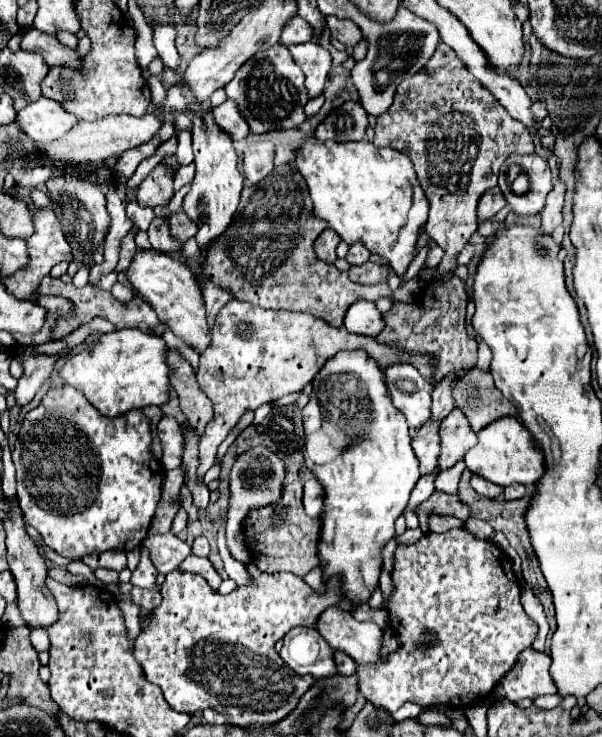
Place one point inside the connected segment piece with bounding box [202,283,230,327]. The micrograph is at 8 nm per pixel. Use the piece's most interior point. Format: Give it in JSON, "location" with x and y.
{"location":[214,299]}

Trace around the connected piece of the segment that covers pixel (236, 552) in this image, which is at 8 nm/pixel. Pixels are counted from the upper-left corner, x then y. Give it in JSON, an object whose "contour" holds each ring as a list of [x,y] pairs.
{"contour":[[[264,445],[252,447],[236,457],[236,461],[230,469],[230,505],[228,505],[228,519],[226,519],[226,537],[228,537],[228,549],[230,549],[232,557],[238,559],[240,563],[246,563],[246,551],[242,551],[240,545],[232,545],[236,539],[236,533],[242,529],[244,519],[254,509],[268,507],[282,497],[284,477],[286,477],[284,461]]]}

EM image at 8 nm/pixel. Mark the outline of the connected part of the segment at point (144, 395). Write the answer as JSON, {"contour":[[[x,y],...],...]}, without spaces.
{"contour":[[[128,327],[94,337],[88,349],[72,355],[60,367],[58,375],[64,385],[84,393],[84,397],[106,417],[124,415],[130,409],[162,405],[168,401],[170,367],[166,365],[166,343],[162,337]]]}

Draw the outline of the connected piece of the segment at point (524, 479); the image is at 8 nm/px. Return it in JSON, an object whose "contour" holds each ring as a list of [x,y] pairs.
{"contour":[[[500,417],[492,423],[488,423],[484,429],[478,431],[478,443],[464,455],[466,467],[484,477],[486,481],[492,481],[496,485],[510,485],[510,483],[522,483],[522,485],[534,485],[542,473],[544,473],[544,457],[542,451],[534,447],[530,433],[516,417]]]}

